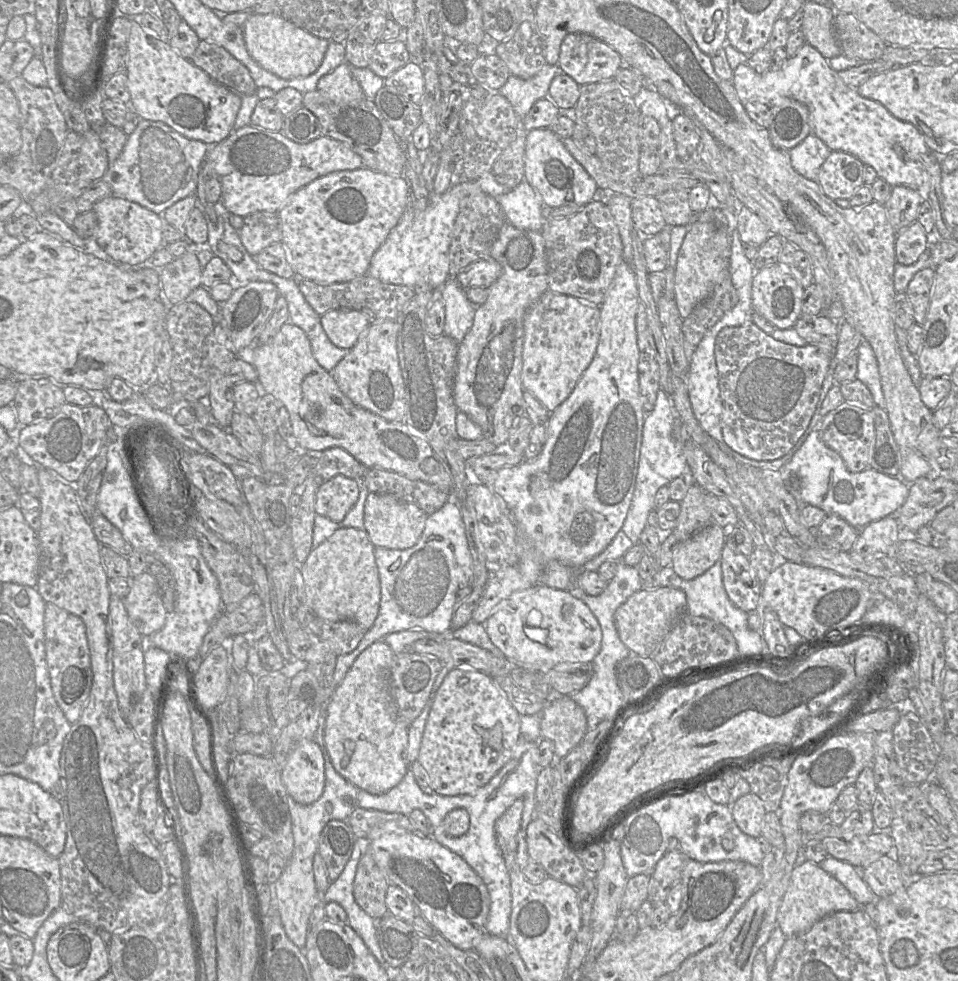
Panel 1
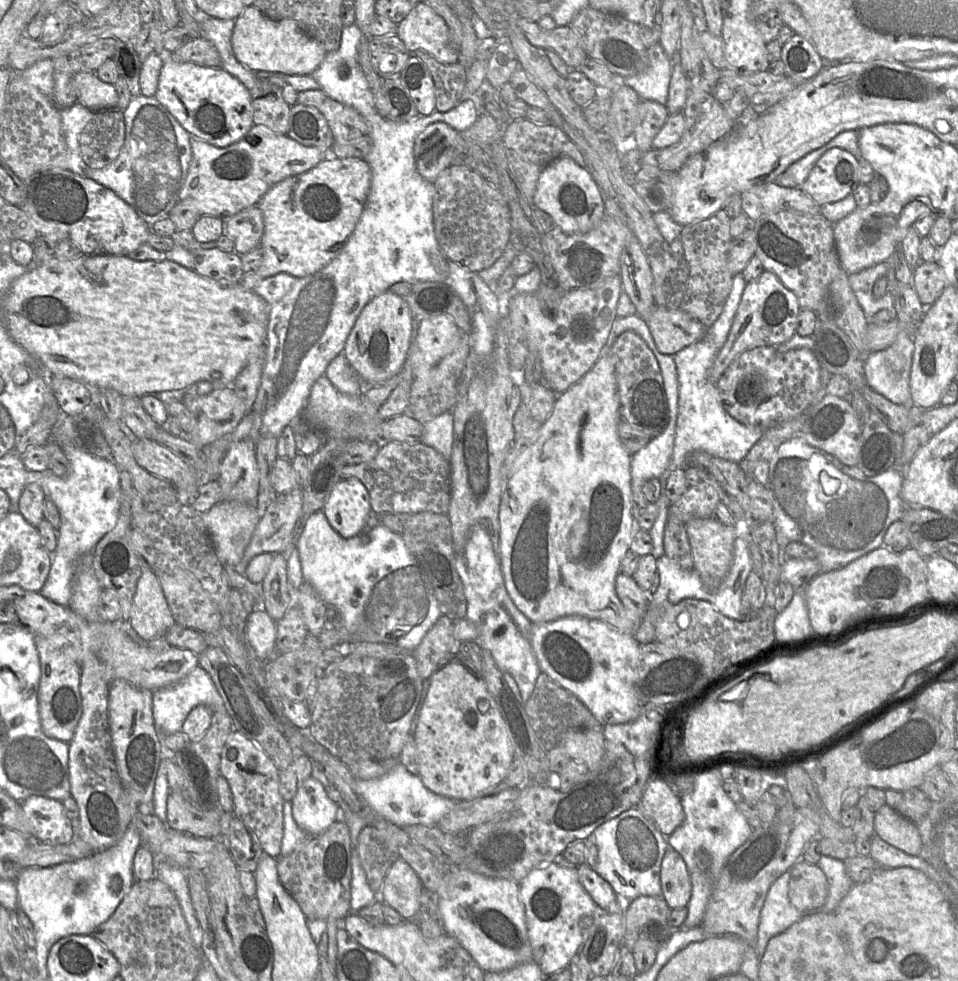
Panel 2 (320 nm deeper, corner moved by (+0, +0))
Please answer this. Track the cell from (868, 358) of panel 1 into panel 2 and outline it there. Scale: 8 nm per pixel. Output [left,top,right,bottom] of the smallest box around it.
[863,331,913,404]

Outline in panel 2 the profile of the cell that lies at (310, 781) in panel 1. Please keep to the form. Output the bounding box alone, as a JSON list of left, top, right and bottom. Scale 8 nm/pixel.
[291,776,340,836]

